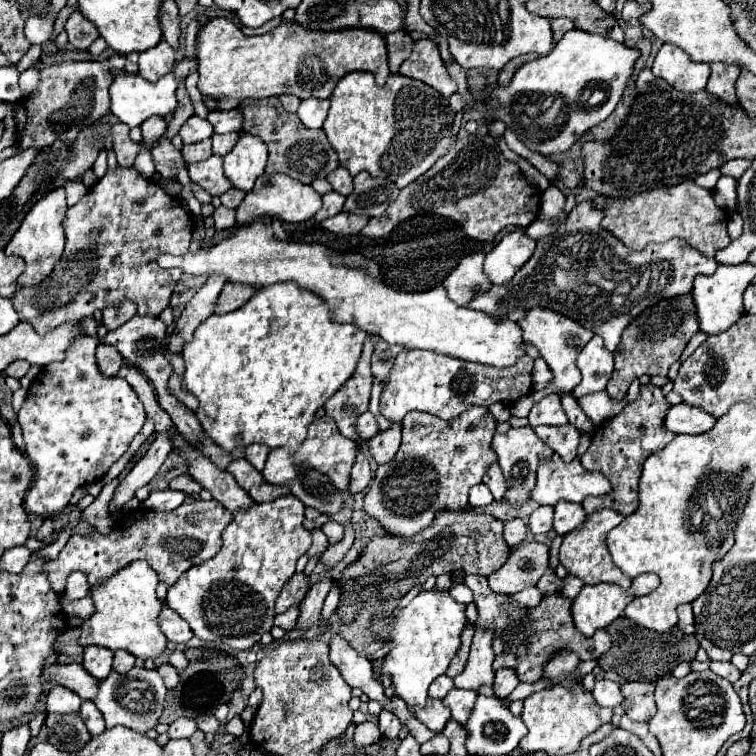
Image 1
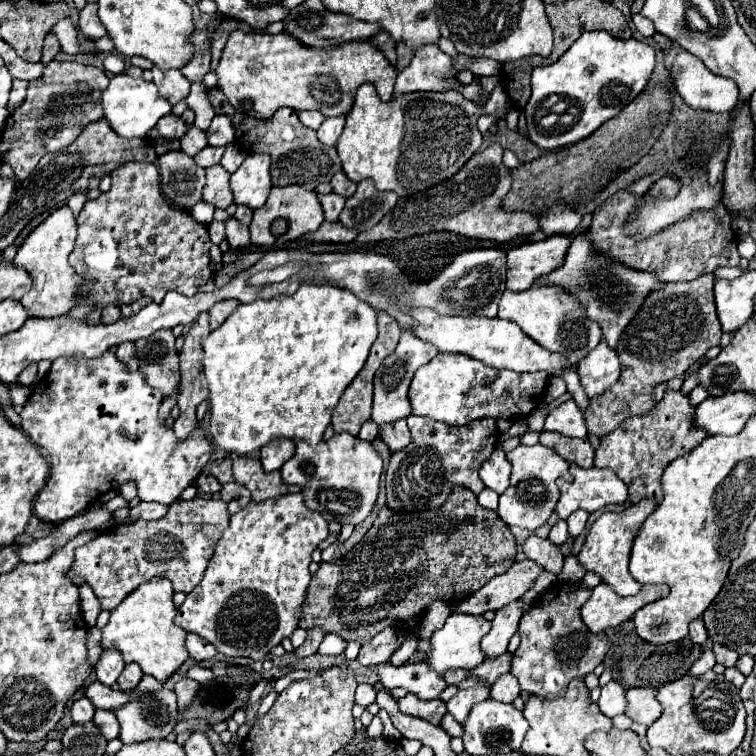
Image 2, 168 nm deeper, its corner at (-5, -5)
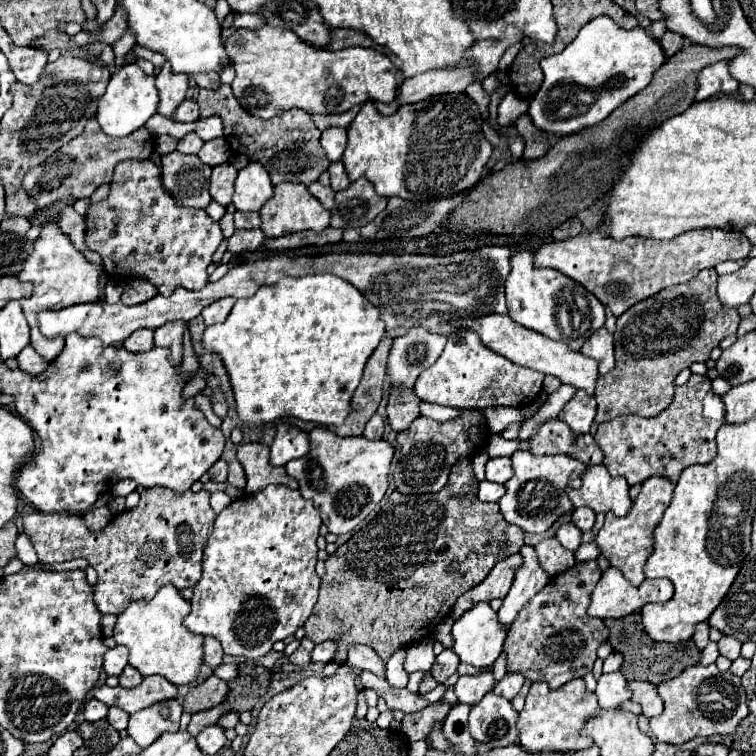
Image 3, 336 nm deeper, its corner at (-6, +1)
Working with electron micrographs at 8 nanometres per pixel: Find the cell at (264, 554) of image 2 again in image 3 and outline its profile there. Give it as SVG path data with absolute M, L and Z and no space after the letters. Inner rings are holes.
M268 486L260 494L244 494L236 498L214 522L208 546L204 548L202 578L194 586L194 596L190 600L192 610L184 618L184 626L194 634L218 638L224 654L260 658L270 652L276 640L284 640L304 626L316 604L320 578L316 576L314 566L318 560L316 538L320 526L320 512L310 500L302 498L300 490Z

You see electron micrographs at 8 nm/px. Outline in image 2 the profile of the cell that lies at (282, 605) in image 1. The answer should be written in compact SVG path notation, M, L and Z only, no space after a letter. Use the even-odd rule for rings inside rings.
M451 488L451 496L439 506L423 512L393 512L383 506L357 546L353 546L343 558L333 562L321 562L317 574L313 574L307 600L303 604L301 628L321 628L325 634L335 632L345 636L345 640L355 640L359 644L369 642L375 634L385 628L403 630L413 618L419 618L435 600L455 604L473 592L477 592L493 576L507 572L515 564L515 538L497 512L481 508L477 496L463 488Z

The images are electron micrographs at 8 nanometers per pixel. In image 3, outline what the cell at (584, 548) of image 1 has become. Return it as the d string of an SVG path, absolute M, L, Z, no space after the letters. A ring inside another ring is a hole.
M660 476L648 478L642 484L642 490L640 490L638 498L634 500L630 512L622 518L616 518L612 512L608 512L606 522L594 540L600 548L600 554L610 562L612 568L618 568L632 586L640 586L644 582L642 568L644 568L644 562L646 562L650 548L652 548L652 530L654 530L656 522L660 522L664 510L668 508L672 492L674 492L672 482L668 482Z

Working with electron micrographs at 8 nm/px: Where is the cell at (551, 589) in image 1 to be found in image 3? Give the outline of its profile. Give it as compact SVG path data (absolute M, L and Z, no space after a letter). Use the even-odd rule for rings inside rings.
M546 538L542 542L538 542L534 546L536 554L538 554L538 562L540 566L550 574L556 576L568 568L572 568L574 562L574 554L570 550L566 550L556 538Z

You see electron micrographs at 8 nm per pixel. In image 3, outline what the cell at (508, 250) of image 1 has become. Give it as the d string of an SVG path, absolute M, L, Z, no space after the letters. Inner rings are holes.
M602 220L598 226L590 228L588 232L580 232L574 238L542 244L538 250L534 250L534 266L560 270L568 278L582 284L588 292L592 292L612 310L614 316L620 316L636 302L660 292L664 286L692 280L704 268L714 268L724 260L748 258L752 246L742 232L720 228L688 230L686 234L680 234L672 240L614 240L606 234L604 228L606 224Z

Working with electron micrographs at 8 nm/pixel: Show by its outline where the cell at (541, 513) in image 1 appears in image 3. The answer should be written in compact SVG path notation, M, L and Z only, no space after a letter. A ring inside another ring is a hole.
M564 522L556 532L556 540L572 552L580 546L580 536L582 536L582 532L572 522Z

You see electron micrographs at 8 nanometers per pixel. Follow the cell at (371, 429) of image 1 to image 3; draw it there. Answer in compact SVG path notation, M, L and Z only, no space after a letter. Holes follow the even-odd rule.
M374 414L374 416L368 420L366 428L364 428L364 436L378 440L378 438L382 438L382 432L384 432L384 420L382 420L380 414Z

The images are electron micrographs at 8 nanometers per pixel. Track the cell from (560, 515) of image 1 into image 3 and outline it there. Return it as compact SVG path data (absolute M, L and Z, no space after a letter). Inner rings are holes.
M576 508L576 510L572 510L570 518L572 518L572 522L574 522L582 532L588 532L588 530L592 528L592 524L594 524L596 514L594 514L594 510L590 510L590 508Z

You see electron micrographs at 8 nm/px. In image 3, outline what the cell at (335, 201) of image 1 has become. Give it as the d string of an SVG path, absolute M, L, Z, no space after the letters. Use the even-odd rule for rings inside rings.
M314 182L312 186L308 186L308 192L310 192L314 198L318 198L326 210L332 210L336 192L334 192L330 186L322 186L320 182Z

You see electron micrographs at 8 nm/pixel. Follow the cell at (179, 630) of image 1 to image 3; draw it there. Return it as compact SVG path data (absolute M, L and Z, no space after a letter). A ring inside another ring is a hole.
M206 636L204 638L204 662L210 666L210 668L216 668L222 664L222 646L220 642L216 642L216 638L212 636Z

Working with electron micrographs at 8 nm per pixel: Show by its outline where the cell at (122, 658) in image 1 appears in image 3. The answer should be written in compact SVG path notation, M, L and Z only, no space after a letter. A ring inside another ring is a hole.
M126 666L124 672L120 674L120 686L124 686L124 688L134 688L140 682L142 682L142 674L132 666Z

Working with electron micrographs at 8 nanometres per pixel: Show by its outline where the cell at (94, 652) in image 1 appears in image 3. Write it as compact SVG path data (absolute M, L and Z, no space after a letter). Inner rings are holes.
M114 646L104 654L104 670L108 676L120 676L128 664L128 648Z

